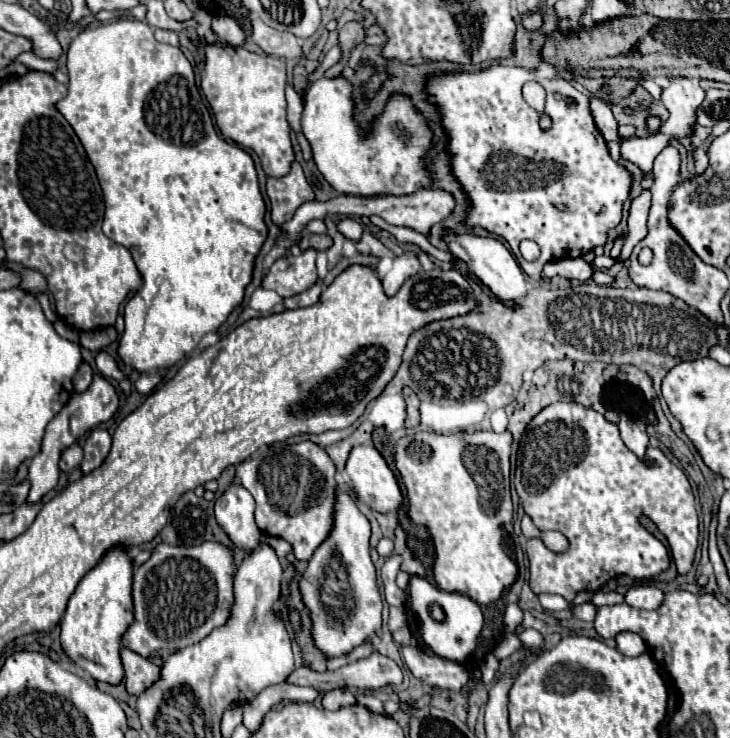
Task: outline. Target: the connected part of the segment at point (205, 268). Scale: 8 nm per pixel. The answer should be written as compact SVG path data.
M120 18L120 20L100 23L100 26L96 26L96 28L80 32L68 48L68 76L70 76L68 96L64 100L60 100L56 104L56 108L70 122L70 126L74 128L76 136L82 142L92 166L96 168L96 176L100 180L104 206L106 206L102 232L110 240L114 240L116 244L120 244L132 252L134 262L138 266L138 272L142 276L142 288L124 306L126 328L124 328L124 334L122 334L120 344L118 344L118 356L126 366L130 366L138 372L170 370L180 360L184 360L208 332L218 330L226 322L230 312L242 302L244 290L252 280L256 256L258 256L258 252L260 252L260 248L268 236L268 226L264 222L266 204L264 204L264 198L260 194L260 184L258 184L258 174L256 174L254 162L252 162L250 154L244 152L240 146L228 144L226 140L222 140L216 134L216 130L212 126L210 112L204 106L200 92L196 88L192 66L186 60L186 56L182 54L182 50L156 42L154 30L148 24L144 24L143 21L134 18Z

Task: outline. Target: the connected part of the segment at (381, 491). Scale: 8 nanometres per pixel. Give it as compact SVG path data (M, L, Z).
M356 446L346 462L346 472L352 480L356 496L380 514L396 514L402 508L404 496L394 472L374 446Z

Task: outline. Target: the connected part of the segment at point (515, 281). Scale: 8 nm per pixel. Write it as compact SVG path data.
M460 234L460 236L446 236L446 242L450 244L450 252L464 260L470 268L470 272L484 284L490 288L490 292L502 300L502 302L518 302L524 298L526 294L526 280L524 280L524 274L518 266L518 262L514 260L514 256L510 254L510 250L498 242L496 238L488 236L488 238L482 238L482 236L474 236L474 234Z

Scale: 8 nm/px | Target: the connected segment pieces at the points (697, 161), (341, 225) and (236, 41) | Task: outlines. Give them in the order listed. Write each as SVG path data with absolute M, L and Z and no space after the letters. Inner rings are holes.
M702 146L694 148L694 166L696 166L696 174L702 174L708 168L708 156Z
M344 218L344 220L340 220L340 222L336 222L336 228L338 228L338 232L346 238L346 240L350 240L350 242L360 242L360 236L362 236L362 224L360 222L356 222L354 218Z
M216 16L212 18L212 30L218 36L218 42L230 44L230 46L242 46L246 40L244 30L236 24L236 20L228 16Z

